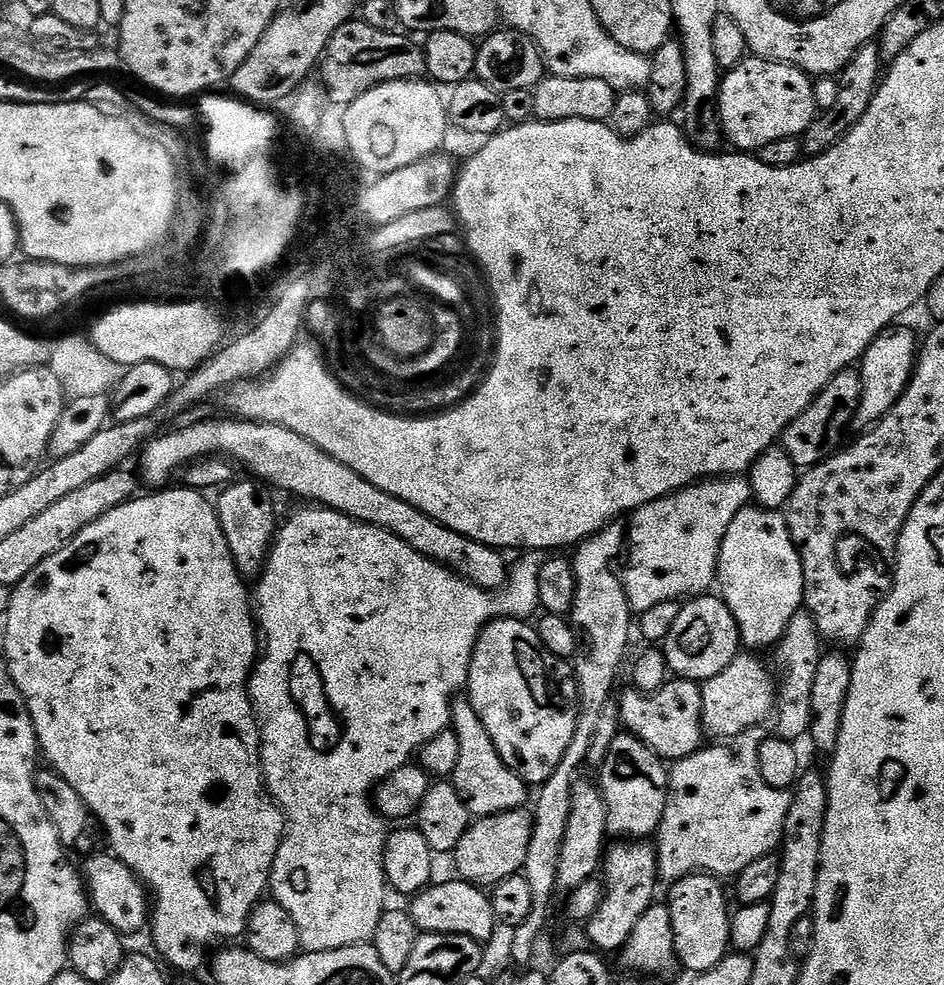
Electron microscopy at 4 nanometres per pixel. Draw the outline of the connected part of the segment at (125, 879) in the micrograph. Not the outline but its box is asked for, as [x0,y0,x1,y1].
[82,854,150,936]

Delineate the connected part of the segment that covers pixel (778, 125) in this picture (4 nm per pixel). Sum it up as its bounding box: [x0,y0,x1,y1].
[718,59,818,154]

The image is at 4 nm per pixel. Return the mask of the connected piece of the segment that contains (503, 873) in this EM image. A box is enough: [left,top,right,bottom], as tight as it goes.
[454,808,533,886]

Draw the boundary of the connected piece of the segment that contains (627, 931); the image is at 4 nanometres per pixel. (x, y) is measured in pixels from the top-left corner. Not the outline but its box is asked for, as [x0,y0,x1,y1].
[586,842,658,953]

